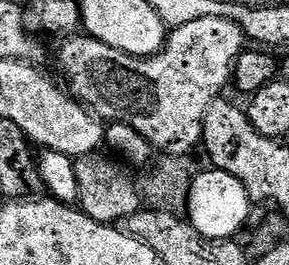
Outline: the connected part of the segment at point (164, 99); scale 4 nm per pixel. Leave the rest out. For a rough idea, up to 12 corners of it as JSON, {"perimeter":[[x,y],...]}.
{"perimeter":[[173,27],[156,55],[85,33],[61,47],[68,90],[158,152],[202,146],[245,32]]}

